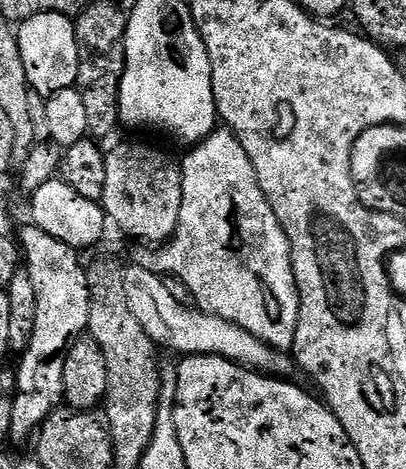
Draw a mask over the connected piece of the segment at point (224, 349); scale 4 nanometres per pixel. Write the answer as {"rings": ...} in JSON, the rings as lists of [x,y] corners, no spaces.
{"rings":[[[139,263],[124,266],[121,269],[123,295],[127,299],[127,307],[131,307],[131,315],[135,315],[139,327],[147,331],[147,335],[162,350],[174,349],[177,355],[205,353],[209,357],[222,357],[234,361],[245,369],[254,369],[256,373],[268,373],[282,379],[292,378],[295,373],[295,361],[288,352],[272,349],[267,343],[255,339],[243,327],[235,323],[227,323],[210,313],[203,313],[196,307],[181,305],[178,298],[171,295],[168,284],[150,269],[144,269]]]}

